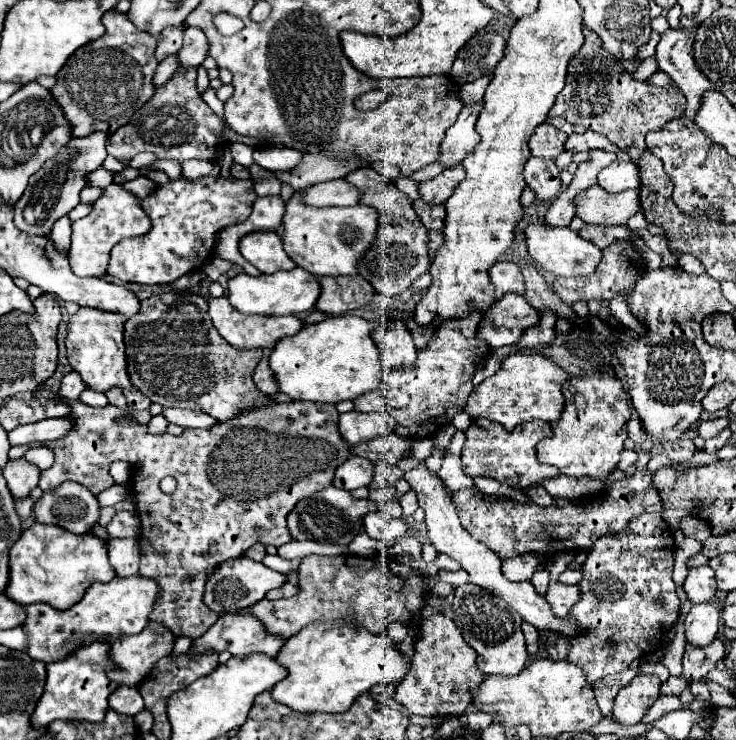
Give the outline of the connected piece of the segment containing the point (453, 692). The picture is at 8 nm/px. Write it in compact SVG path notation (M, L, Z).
M434 614L428 620L424 620L418 628L414 652L416 654L408 674L396 686L394 700L402 704L408 714L422 714L430 718L462 716L466 710L466 704L470 702L470 696L468 696L470 688L476 688L484 680L484 674L478 672L474 650L462 640L462 634L458 632L458 626L454 624L454 620L442 614Z

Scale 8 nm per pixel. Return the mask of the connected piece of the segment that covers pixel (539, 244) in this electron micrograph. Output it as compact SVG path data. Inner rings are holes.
M530 224L526 228L526 246L528 254L536 268L552 272L554 276L588 276L598 266L598 260L602 258L600 248L596 248L592 242L584 240L576 232L572 232L568 226L550 226L550 224Z

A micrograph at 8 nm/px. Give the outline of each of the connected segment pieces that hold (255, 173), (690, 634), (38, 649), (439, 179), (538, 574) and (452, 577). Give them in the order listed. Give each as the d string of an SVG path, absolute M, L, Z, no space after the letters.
M252 164L250 166L250 174L252 174L252 180L254 180L254 192L256 192L256 196L272 196L272 194L281 192L281 182L274 172L264 170L258 164Z
M710 604L692 606L684 618L686 642L696 648L710 644L716 638L718 628L720 628L720 610Z
M134 574L134 576L114 576L110 582L102 584L98 582L98 586L90 586L82 600L76 602L72 608L68 608L66 612L58 612L46 604L32 604L26 606L26 624L24 628L30 634L30 642L28 642L28 654L34 660L42 660L42 662L54 662L64 658L66 654L70 654L70 648L62 648L62 642L66 642L70 638L72 632L94 632L98 636L124 636L124 634L138 634L142 632L150 618L148 614L152 612L152 606L158 600L160 594L160 586L156 580L150 580L146 576Z
M462 166L448 168L442 174L438 174L436 178L420 182L418 184L420 196L422 196L422 200L426 200L430 204L444 204L452 196L452 192L460 180L464 180L464 168Z
M540 564L540 566L536 568L536 572L534 572L534 576L532 576L532 580L530 580L530 582L534 584L534 588L536 588L536 592L538 592L538 594L544 594L544 592L546 592L548 582L550 582L550 572L546 570L546 566L544 566L544 564Z
M462 568L457 570L456 572L442 570L441 572L439 572L439 574L440 574L440 578L444 582L450 583L455 586L466 584L469 581L468 573Z

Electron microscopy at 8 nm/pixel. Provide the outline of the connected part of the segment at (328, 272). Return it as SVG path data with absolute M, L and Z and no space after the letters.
M298 196L286 202L284 214L284 250L304 270L314 276L354 276L358 264L378 238L380 216L372 206L310 208Z

